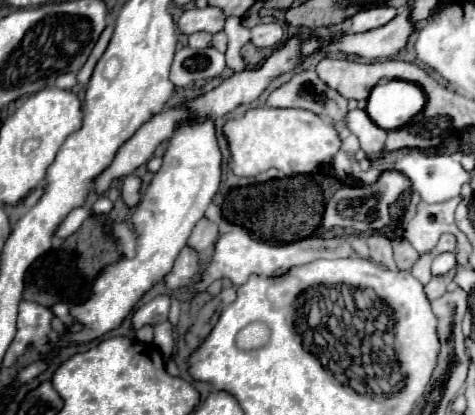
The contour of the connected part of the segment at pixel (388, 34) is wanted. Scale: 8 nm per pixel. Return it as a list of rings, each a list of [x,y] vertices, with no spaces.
[[[399,8],[397,18],[393,18],[389,24],[365,34],[339,34],[333,44],[321,52],[345,52],[363,58],[389,58],[405,48],[407,38],[411,36],[411,26],[409,8]]]

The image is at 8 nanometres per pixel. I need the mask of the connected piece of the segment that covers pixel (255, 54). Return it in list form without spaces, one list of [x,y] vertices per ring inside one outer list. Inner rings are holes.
[[[247,44],[247,46],[241,48],[241,56],[243,56],[243,60],[245,60],[245,64],[247,64],[249,68],[255,68],[255,66],[259,66],[259,64],[269,56],[269,52],[259,50],[259,48]]]

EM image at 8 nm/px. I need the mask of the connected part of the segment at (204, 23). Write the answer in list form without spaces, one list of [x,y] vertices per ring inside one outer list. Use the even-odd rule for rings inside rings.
[[[209,6],[205,10],[189,8],[177,20],[177,28],[185,36],[189,36],[193,32],[201,32],[201,30],[215,34],[215,32],[223,30],[223,24],[225,24],[225,14],[219,8],[213,8],[213,6]]]

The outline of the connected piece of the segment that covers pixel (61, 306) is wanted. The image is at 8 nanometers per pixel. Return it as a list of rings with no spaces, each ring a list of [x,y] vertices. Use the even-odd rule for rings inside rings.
[[[57,302],[57,304],[53,304],[51,310],[53,310],[53,314],[55,314],[61,322],[65,322],[67,326],[73,326],[73,324],[75,324],[73,318],[69,316],[69,306],[67,306],[65,302]]]

